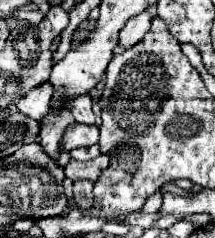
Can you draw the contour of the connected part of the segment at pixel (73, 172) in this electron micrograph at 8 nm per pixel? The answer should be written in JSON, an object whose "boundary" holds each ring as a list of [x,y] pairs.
{"boundary":[[[98,155],[96,159],[90,159],[90,161],[76,161],[76,159],[70,159],[68,165],[64,167],[64,173],[68,179],[72,181],[82,181],[82,179],[88,179],[88,181],[98,181],[98,177],[102,175],[102,171],[106,169],[106,165],[110,163],[110,157],[106,155]]]}

